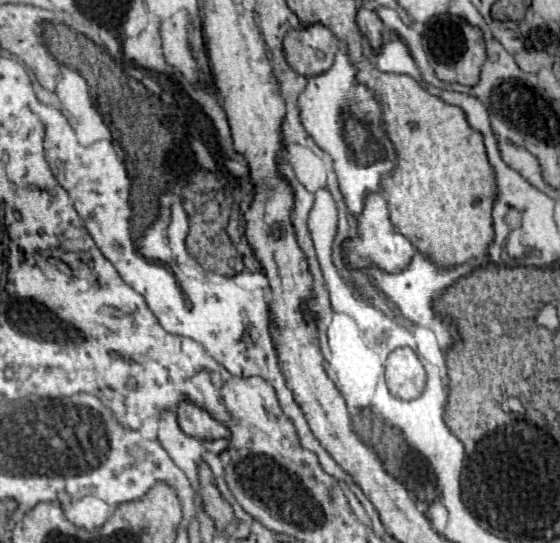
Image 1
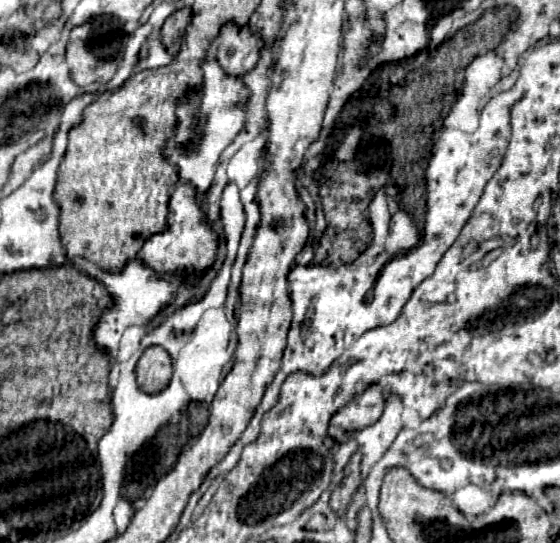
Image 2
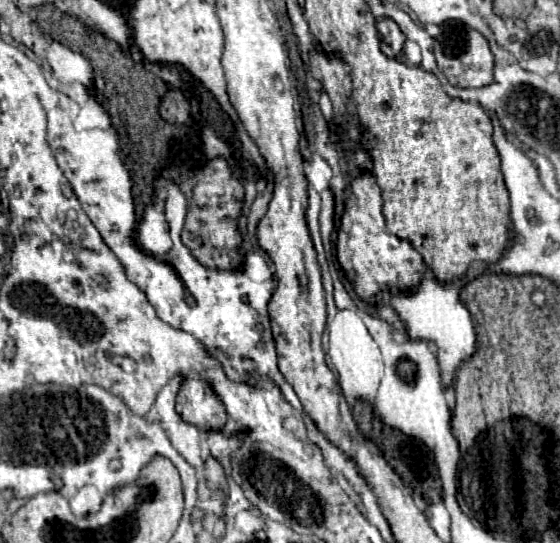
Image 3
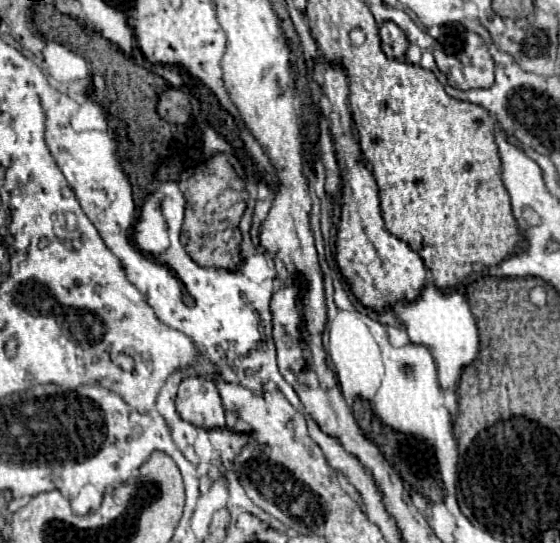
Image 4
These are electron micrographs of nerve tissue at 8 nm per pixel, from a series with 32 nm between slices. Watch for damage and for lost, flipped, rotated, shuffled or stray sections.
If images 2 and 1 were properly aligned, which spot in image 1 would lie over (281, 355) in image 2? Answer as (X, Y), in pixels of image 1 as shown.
(277, 362)

